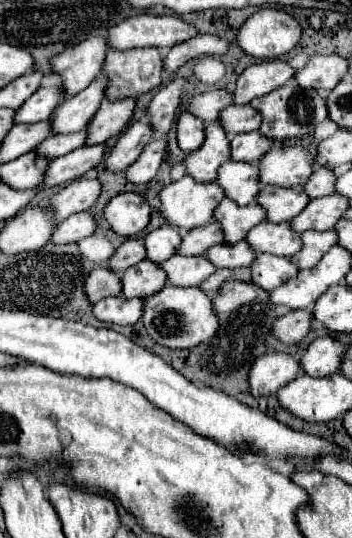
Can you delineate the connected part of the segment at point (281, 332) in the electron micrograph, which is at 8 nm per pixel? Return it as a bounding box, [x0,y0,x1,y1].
[272,310,310,344]

